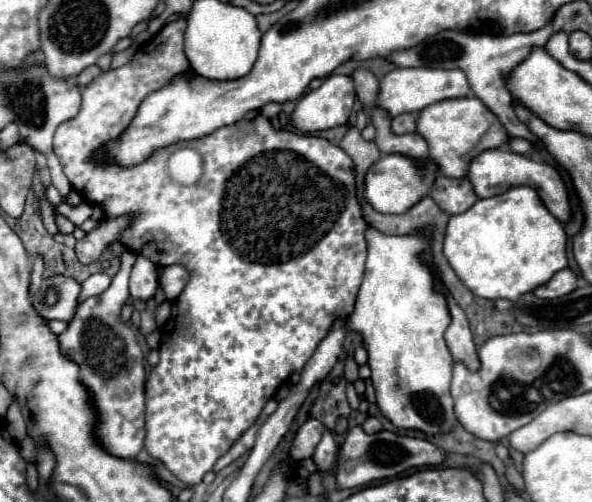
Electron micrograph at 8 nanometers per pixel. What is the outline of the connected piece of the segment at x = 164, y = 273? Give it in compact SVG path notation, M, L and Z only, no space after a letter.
M169 265L169 267L159 269L159 285L161 285L167 301L177 299L177 295L185 287L187 279L189 279L189 275L181 265Z

